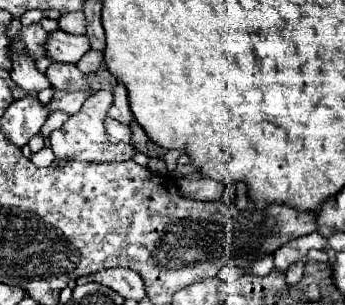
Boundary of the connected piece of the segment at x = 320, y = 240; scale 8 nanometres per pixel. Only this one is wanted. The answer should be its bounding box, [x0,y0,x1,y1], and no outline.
[273,233,327,271]

